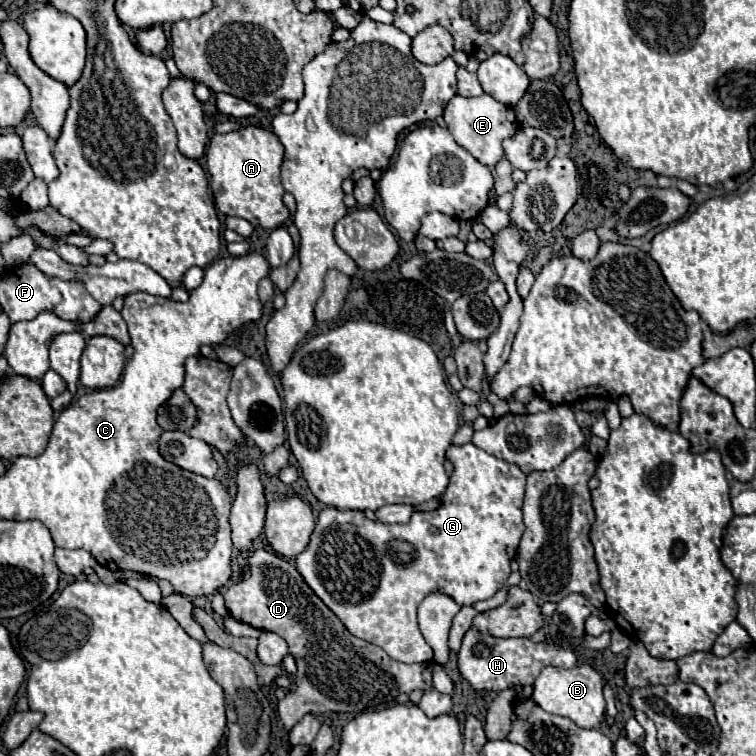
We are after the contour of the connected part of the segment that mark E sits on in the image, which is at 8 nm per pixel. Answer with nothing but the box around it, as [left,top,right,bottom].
[444,94,516,170]

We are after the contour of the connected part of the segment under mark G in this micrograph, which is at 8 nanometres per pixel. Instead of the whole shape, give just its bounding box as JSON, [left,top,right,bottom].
[296,444,526,664]

